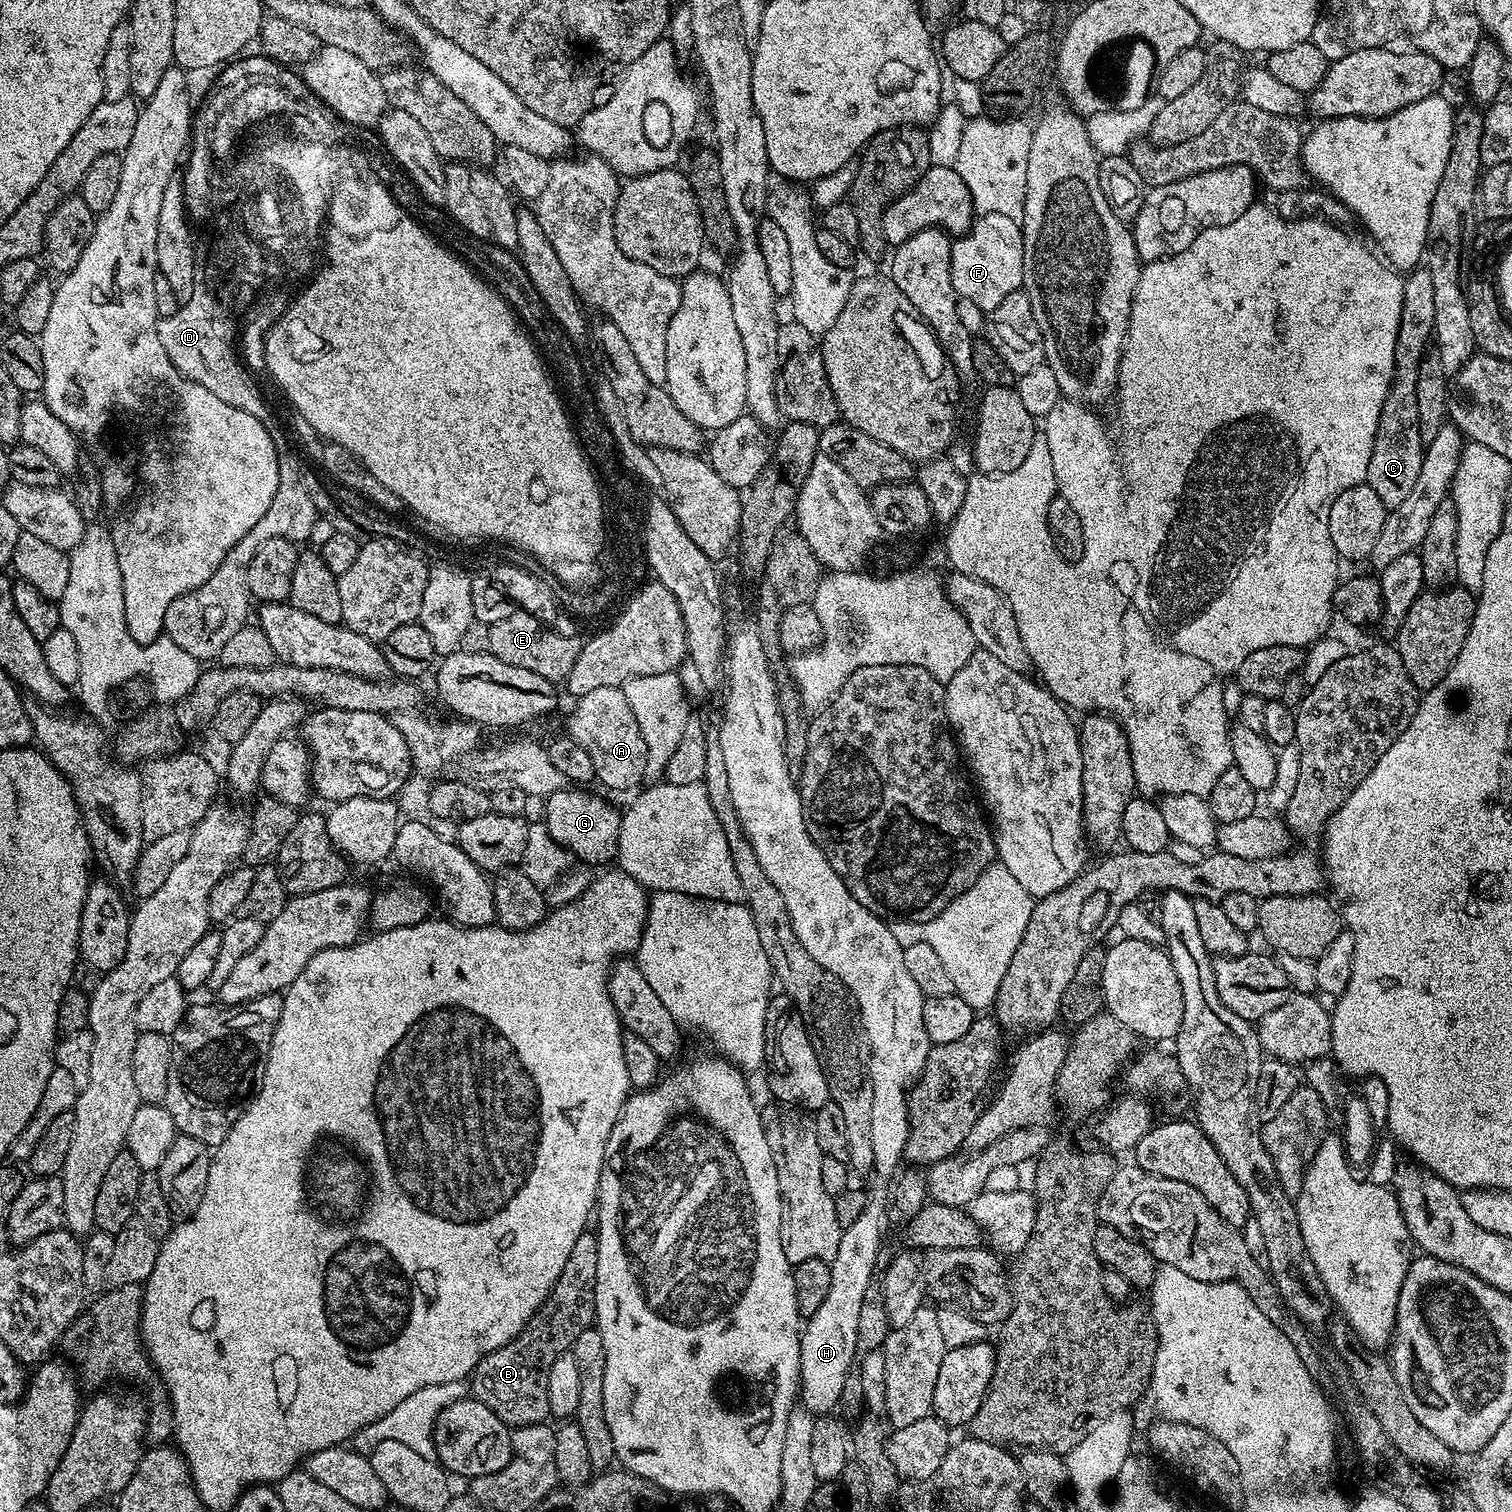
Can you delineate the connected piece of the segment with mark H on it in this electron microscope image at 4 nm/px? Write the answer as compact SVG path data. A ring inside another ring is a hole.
M831 1276L830 1291L826 1294L826 1298L822 1302L822 1306L816 1308L814 1313L811 1315L810 1324L805 1325L805 1328L801 1331L800 1337L800 1387L798 1389L798 1394L800 1397L800 1402L803 1407L808 1408L813 1414L828 1414L831 1413L832 1409L837 1402L843 1399L845 1382L848 1380L848 1373L853 1369L854 1364L852 1364L854 1358L857 1359L858 1353L856 1350L857 1346L857 1328L858 1319L861 1317L862 1306L864 1305L865 1292L869 1285L873 1283L874 1278L871 1276Z

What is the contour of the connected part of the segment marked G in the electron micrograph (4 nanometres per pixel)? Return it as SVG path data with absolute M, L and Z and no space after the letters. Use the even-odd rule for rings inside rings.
M568 786L556 793L556 816L560 824L548 824L548 830L573 855L585 865L604 864L617 855L619 846L619 832L622 825L620 812L612 804L607 804L600 796L591 796L588 790L581 790L576 786Z

